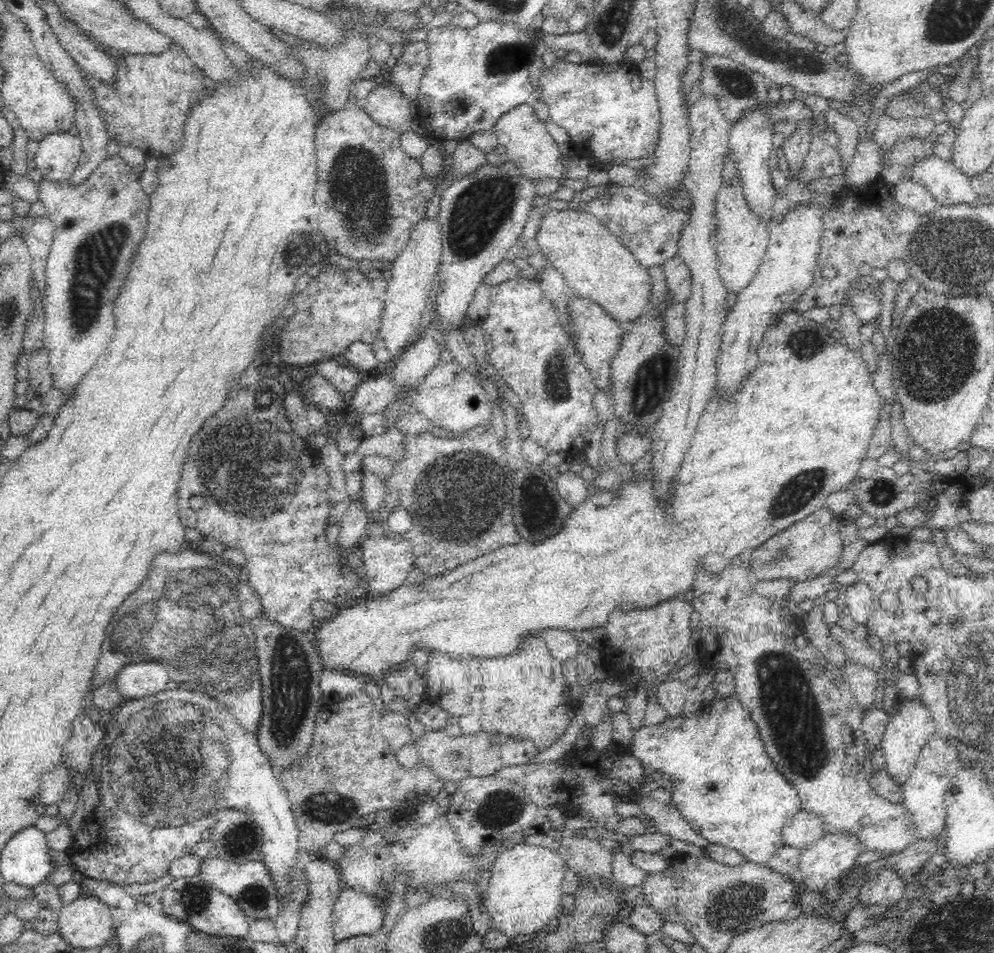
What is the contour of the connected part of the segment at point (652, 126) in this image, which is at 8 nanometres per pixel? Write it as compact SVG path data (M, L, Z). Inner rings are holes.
M558 59L539 76L538 90L548 105L550 119L570 136L573 156L591 158L594 170L605 170L610 160L647 158L658 148L660 105L654 81L640 75L636 63L570 63Z

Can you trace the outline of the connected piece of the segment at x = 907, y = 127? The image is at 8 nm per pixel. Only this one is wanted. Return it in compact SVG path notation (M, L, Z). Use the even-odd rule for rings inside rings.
M886 113L880 116L875 123L876 128L873 131L873 140L875 144L881 146L881 158L884 166L887 159L884 159L890 150L894 148L894 144L901 139L910 137L924 139L932 131L938 122L934 121L930 115L923 117L907 116L899 119L888 117Z

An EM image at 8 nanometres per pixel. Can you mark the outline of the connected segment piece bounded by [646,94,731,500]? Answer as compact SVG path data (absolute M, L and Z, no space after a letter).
M700 96L690 104L689 131L691 151L689 163L681 180L691 205L689 219L680 234L677 258L687 265L692 277L692 289L686 306L686 338L679 347L679 366L674 380L672 394L666 402L658 422L647 430L651 438L652 485L654 495L660 500L668 500L671 495L673 478L679 473L686 451L690 448L694 433L704 407L716 387L716 356L722 346L722 326L727 312L727 297L724 283L718 273L717 220L714 214L714 198L722 185L722 168L729 146L731 124L726 120L719 102L713 96Z

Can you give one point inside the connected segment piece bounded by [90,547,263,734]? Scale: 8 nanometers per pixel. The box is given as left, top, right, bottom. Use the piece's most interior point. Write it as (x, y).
(188, 601)

